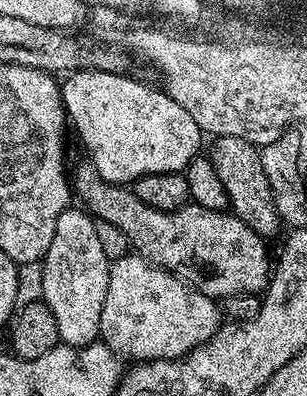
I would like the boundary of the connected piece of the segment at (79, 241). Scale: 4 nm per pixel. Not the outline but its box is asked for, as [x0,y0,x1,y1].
[41,205,111,347]

